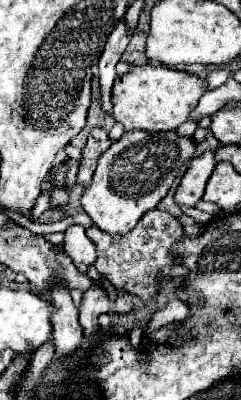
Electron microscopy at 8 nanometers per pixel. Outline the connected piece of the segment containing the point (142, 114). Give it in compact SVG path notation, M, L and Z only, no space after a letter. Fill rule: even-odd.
M136 66L132 72L116 78L112 86L112 116L124 126L124 130L148 130L168 132L176 130L192 108L196 108L200 96L206 92L206 82L188 72L178 72L166 66Z

